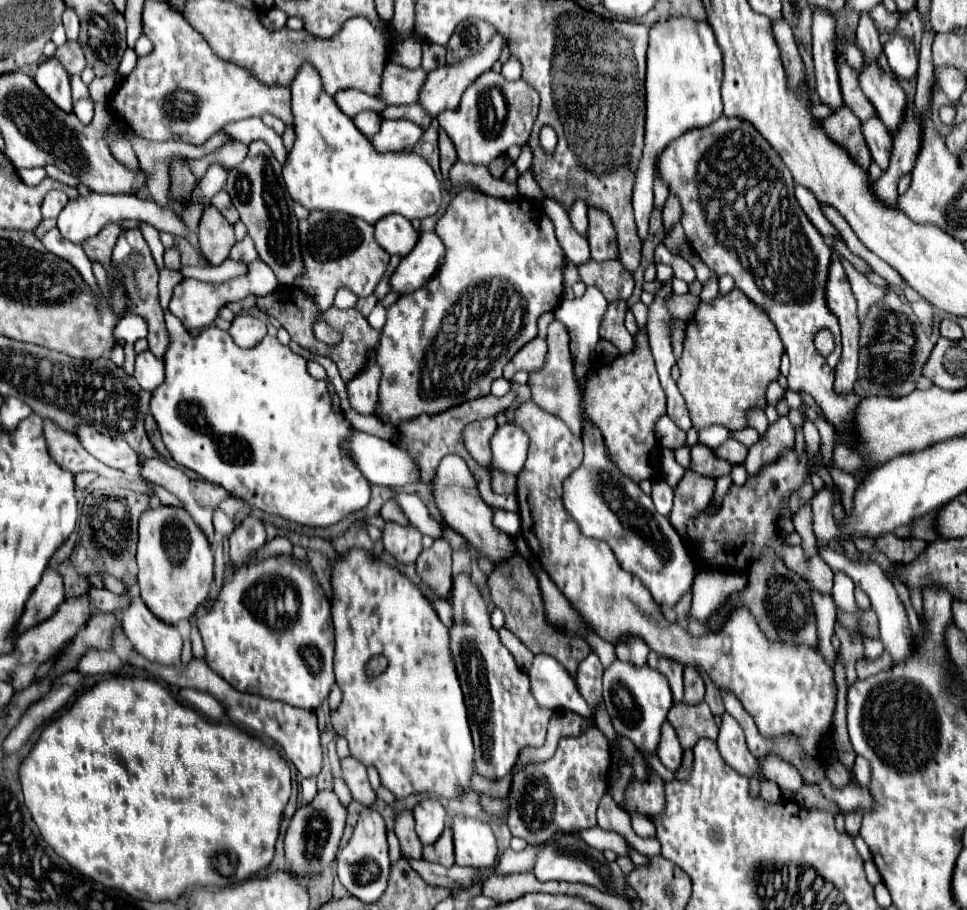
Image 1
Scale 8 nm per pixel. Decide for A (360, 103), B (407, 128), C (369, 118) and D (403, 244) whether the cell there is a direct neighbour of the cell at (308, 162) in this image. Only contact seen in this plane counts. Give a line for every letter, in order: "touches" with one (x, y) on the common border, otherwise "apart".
A: touches (341, 110)
B: touches (385, 152)
C: touches (360, 130)
D: touches (391, 214)

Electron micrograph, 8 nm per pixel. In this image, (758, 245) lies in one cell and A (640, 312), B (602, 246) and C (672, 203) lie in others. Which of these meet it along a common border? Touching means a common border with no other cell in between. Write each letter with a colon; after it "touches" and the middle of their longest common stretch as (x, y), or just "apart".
A: apart
B: apart
C: touches (680, 203)

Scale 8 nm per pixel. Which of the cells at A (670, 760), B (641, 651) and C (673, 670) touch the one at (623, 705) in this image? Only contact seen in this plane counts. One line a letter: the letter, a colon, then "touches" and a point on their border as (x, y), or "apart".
A: touches (659, 736)
B: touches (631, 662)
C: touches (665, 677)

